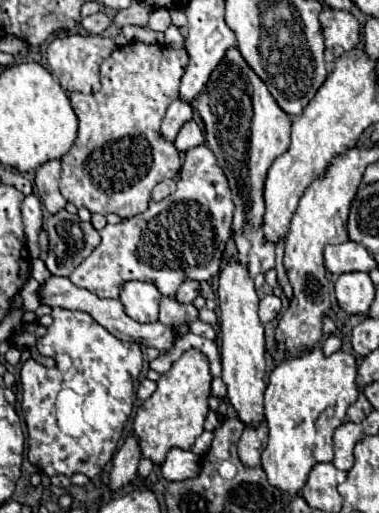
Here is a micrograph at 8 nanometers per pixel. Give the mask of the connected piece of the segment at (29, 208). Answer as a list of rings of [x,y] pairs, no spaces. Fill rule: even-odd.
[[[30,194],[22,202],[22,216],[24,216],[24,226],[26,226],[26,240],[28,240],[28,250],[32,258],[40,256],[38,248],[38,234],[42,230],[42,202],[38,196]]]

